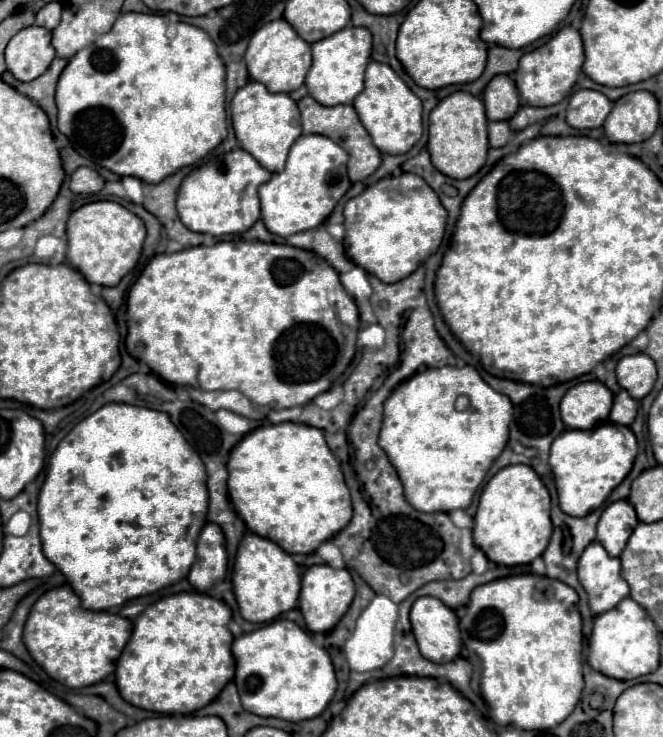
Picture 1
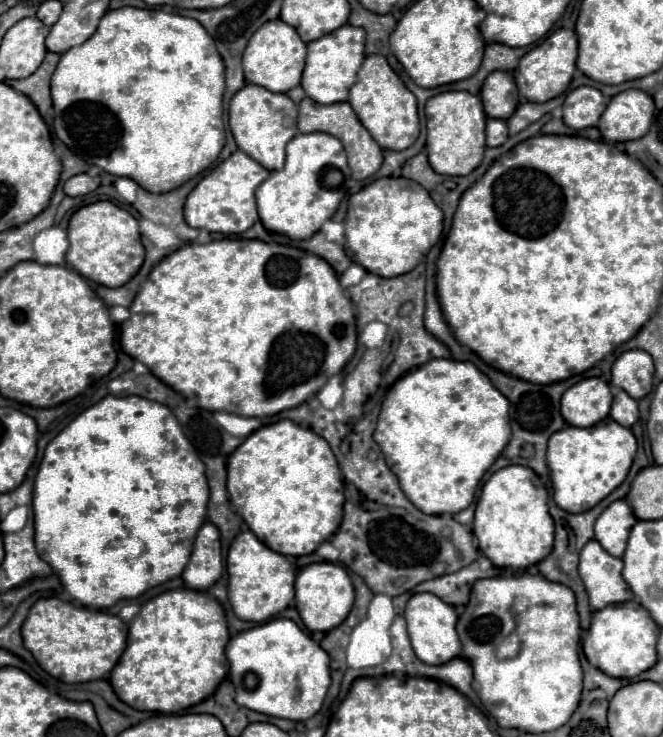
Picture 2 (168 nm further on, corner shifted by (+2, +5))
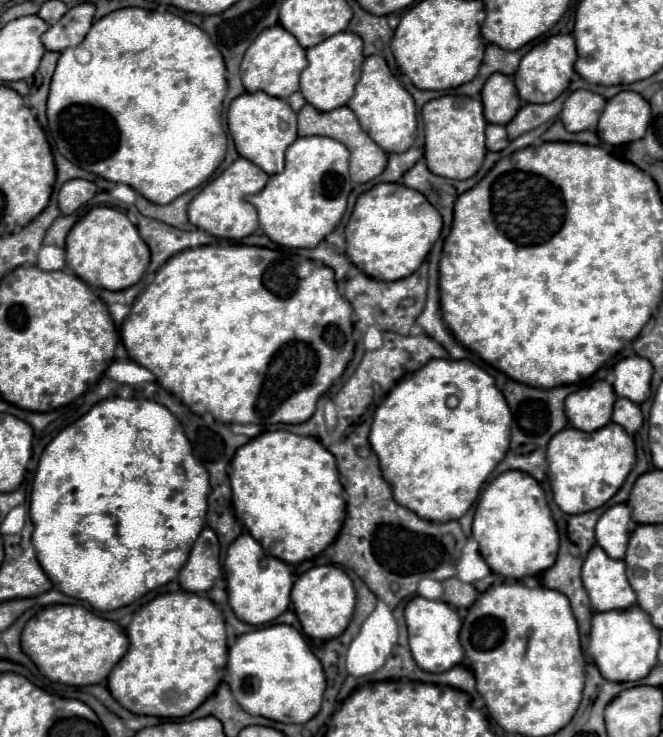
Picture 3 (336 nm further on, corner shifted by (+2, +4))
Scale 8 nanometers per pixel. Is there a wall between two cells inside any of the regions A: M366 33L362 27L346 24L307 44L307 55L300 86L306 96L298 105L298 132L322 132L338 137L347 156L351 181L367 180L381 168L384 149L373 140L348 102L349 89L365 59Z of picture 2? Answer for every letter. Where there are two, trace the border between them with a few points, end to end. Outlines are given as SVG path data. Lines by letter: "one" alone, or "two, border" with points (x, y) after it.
A: two, border (306, 96), (321, 104), (340, 101), (347, 102)

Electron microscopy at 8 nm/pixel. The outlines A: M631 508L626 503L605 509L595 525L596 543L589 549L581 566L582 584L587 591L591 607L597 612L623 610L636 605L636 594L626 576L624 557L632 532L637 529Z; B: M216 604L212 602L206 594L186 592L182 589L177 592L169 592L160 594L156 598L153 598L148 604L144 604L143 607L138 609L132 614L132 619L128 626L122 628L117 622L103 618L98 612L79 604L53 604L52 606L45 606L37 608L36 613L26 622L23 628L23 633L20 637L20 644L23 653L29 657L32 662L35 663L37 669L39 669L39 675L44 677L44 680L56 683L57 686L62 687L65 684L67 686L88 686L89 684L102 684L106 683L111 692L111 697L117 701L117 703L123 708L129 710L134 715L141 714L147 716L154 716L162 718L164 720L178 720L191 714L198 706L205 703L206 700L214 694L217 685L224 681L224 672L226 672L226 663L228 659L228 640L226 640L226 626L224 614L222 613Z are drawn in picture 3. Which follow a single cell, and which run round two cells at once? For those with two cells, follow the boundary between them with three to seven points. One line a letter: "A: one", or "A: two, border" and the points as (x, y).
A: two, border (595, 543), (611, 557), (623, 559)
B: two, border (126, 629), (126, 651), (110, 670), (106, 683)

